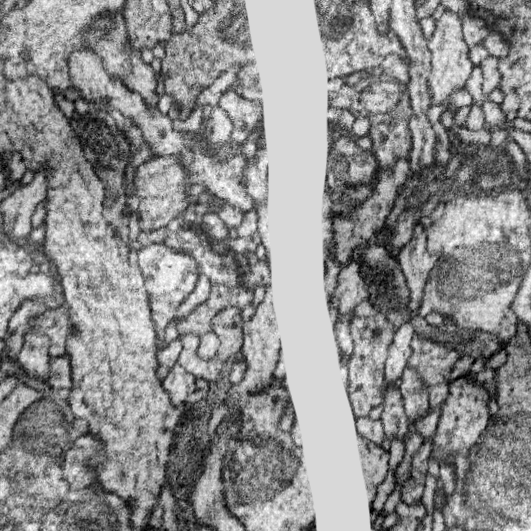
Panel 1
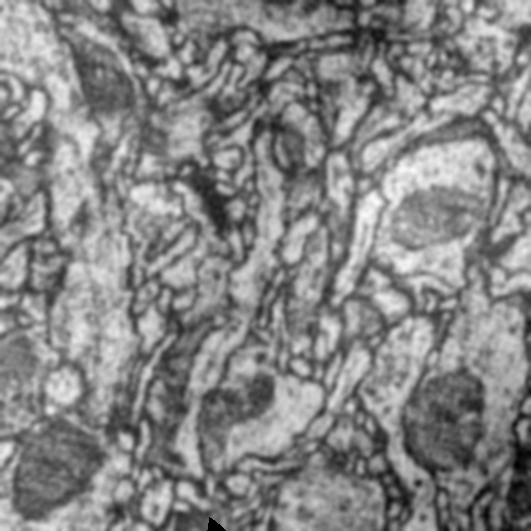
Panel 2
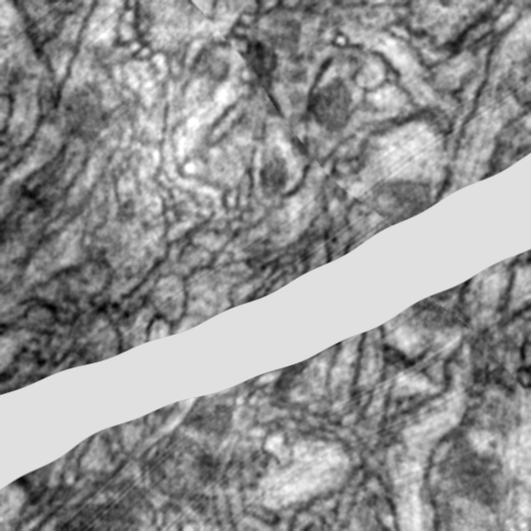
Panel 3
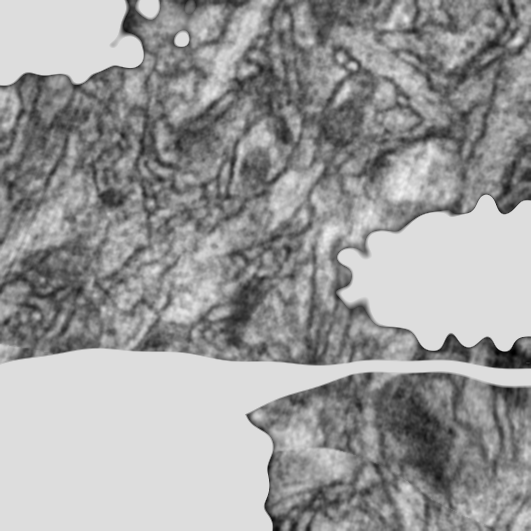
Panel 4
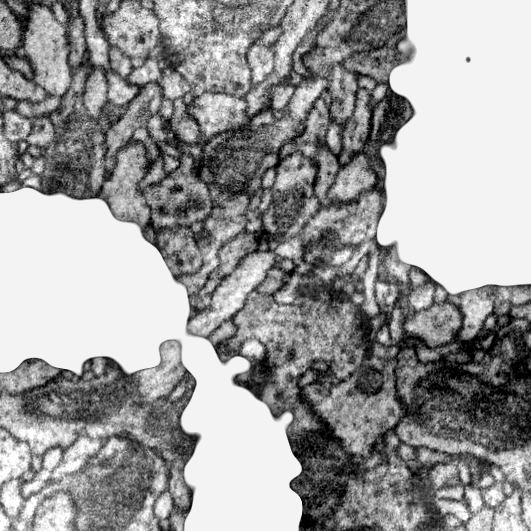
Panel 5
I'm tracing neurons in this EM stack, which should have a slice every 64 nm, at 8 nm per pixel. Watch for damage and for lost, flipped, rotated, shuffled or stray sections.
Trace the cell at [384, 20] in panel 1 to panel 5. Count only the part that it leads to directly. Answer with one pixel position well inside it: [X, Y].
[344, 85]

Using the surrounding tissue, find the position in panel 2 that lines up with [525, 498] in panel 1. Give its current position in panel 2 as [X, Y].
[454, 451]

